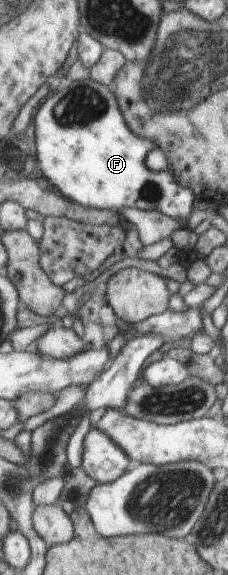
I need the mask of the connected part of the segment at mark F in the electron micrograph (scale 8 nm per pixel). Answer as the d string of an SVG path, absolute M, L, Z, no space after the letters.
M90 77L86 80L56 79L49 95L39 105L39 110L33 115L38 171L51 183L53 190L79 205L98 210L115 211L123 206L142 210L158 209L163 215L180 221L183 229L186 229L194 193L188 186L176 181L169 167L156 172L145 166L147 153L155 147L155 143L135 137L137 134L129 129L109 86L93 81Z

